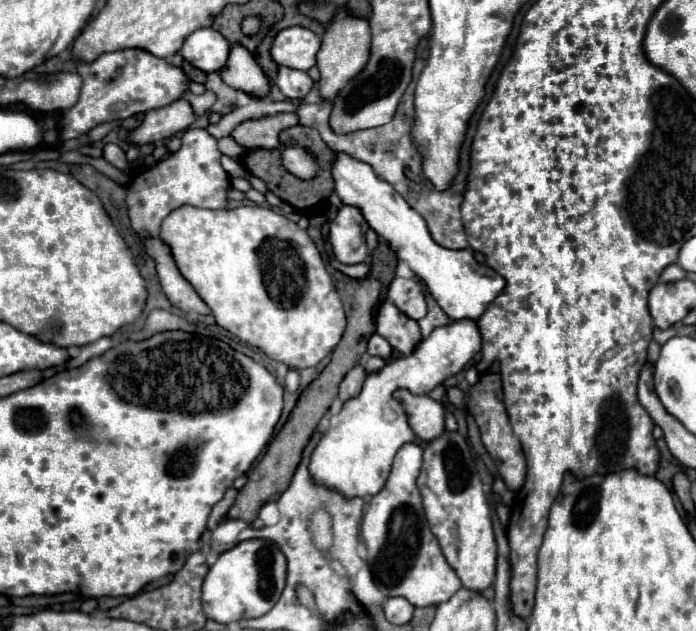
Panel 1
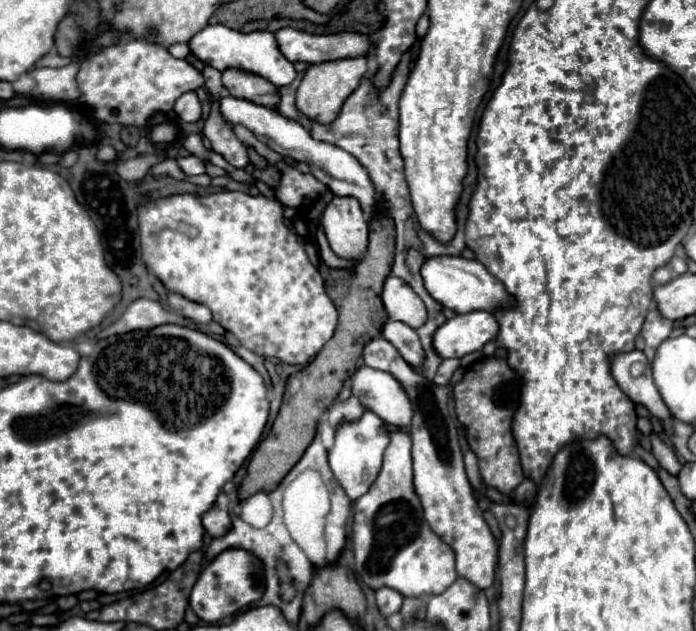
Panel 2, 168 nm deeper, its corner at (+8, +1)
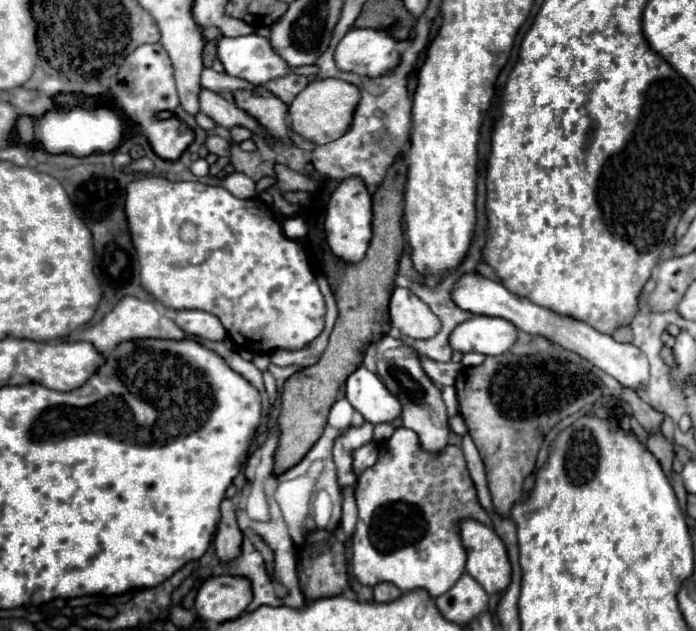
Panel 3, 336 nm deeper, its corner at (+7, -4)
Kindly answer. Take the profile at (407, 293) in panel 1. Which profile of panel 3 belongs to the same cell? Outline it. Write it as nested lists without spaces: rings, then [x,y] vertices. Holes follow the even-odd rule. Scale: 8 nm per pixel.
[[[397,287],[389,303],[391,325],[401,331],[401,335],[411,339],[431,339],[441,329],[439,319],[413,295],[413,291]]]

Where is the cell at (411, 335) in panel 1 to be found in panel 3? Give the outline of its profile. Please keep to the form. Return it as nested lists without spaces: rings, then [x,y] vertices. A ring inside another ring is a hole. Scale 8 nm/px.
[[[421,357],[421,367],[425,369],[425,373],[429,373],[429,377],[431,377],[435,383],[453,385],[453,379],[455,379],[455,375],[457,375],[457,367],[461,367],[461,365],[451,367],[451,361],[449,361],[449,363],[437,363],[437,361],[429,361],[429,359]]]

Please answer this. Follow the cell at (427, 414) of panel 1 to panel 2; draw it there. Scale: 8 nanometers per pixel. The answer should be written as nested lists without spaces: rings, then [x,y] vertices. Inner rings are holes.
[[[364,366],[352,376],[352,394],[386,424],[404,430],[412,426],[412,402],[408,402],[408,394],[404,394],[404,388],[392,374]]]

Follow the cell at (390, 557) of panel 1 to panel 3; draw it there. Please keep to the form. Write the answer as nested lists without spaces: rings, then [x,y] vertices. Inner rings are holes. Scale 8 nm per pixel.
[[[397,427],[391,439],[379,443],[379,459],[373,467],[365,469],[359,475],[355,499],[359,519],[353,533],[351,569],[357,581],[369,587],[389,581],[403,593],[413,589],[427,589],[433,599],[443,595],[465,573],[467,551],[461,543],[459,521],[477,519],[483,525],[491,525],[487,511],[477,501],[475,485],[469,477],[461,449],[455,445],[447,445],[443,453],[429,453],[421,447],[417,433],[405,427]]]

